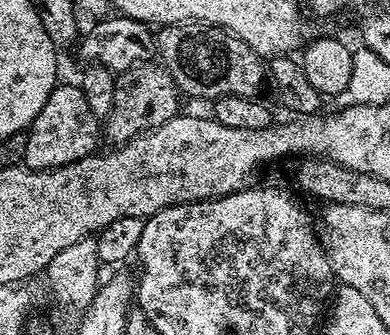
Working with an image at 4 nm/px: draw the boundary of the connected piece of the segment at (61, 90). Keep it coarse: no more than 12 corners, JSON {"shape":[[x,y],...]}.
{"shape":[[58,83],[27,129],[24,167],[62,168],[98,151],[99,118]]}

